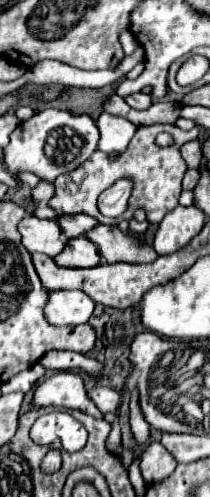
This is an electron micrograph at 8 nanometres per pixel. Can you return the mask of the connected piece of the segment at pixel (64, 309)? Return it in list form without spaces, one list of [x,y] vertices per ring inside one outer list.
[[[54,291],[46,303],[46,319],[52,325],[82,325],[94,313],[96,303],[82,291]]]

